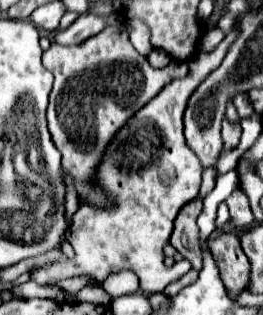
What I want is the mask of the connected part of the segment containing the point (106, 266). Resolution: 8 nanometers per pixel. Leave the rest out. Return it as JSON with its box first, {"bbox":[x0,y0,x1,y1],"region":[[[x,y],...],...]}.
{"bbox":[30,30,240,294],"region":[[[232,30],[212,52],[198,52],[196,56],[192,56],[188,60],[188,76],[170,82],[168,86],[164,86],[160,90],[160,94],[156,98],[152,98],[118,134],[118,138],[108,146],[104,160],[98,168],[96,180],[98,186],[102,186],[102,190],[106,190],[106,194],[110,194],[110,198],[116,202],[116,206],[112,210],[94,210],[88,204],[80,204],[78,212],[74,214],[74,222],[72,226],[66,230],[66,238],[74,248],[74,256],[72,258],[62,258],[56,260],[52,264],[44,264],[40,268],[32,268],[30,270],[30,278],[38,284],[46,284],[50,280],[64,280],[64,278],[72,278],[72,276],[80,276],[80,274],[92,274],[96,278],[96,286],[102,286],[102,282],[106,280],[108,274],[112,272],[120,272],[120,270],[134,270],[140,278],[140,290],[144,294],[156,294],[162,292],[170,282],[174,282],[176,278],[180,278],[186,274],[191,268],[188,260],[182,259],[176,262],[172,267],[164,266],[164,252],[162,248],[168,244],[170,234],[172,234],[172,222],[176,218],[176,214],[180,212],[180,208],[194,200],[198,196],[200,190],[200,182],[202,182],[202,166],[196,158],[196,154],[186,146],[184,134],[182,134],[182,114],[186,108],[186,102],[190,98],[190,94],[194,92],[194,88],[198,88],[198,84],[212,72],[216,70],[218,64],[222,64],[228,46],[238,38],[240,30]]]}

